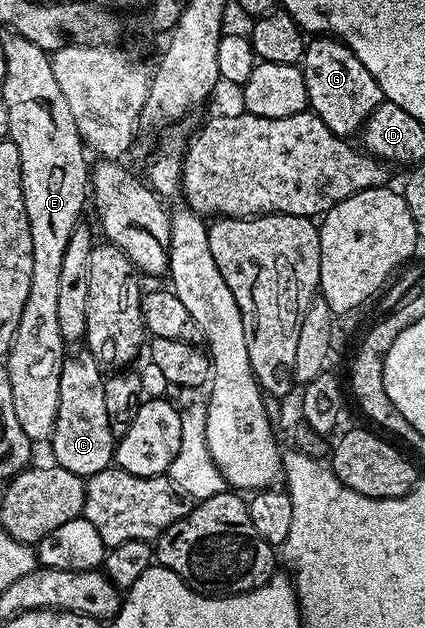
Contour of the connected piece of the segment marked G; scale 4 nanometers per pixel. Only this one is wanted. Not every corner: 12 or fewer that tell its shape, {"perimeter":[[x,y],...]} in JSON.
{"perimeter":[[328,34],[309,39],[308,108],[352,138],[385,103],[374,74]]}

